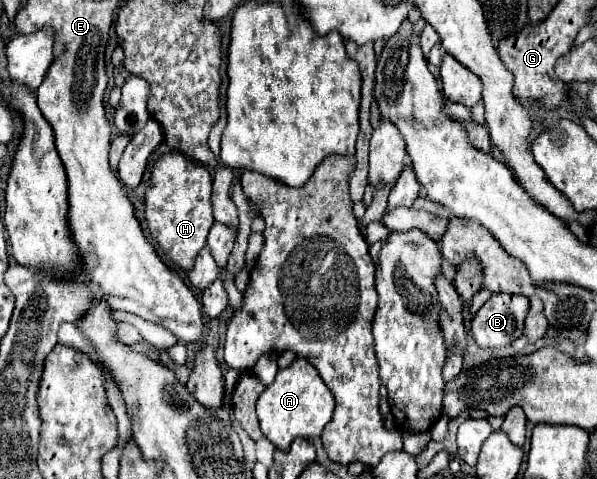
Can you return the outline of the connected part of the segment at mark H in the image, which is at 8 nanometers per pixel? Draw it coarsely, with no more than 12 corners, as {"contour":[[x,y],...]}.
{"contour":[[180,152],[154,162],[150,236],[184,272],[214,222],[212,176]]}

